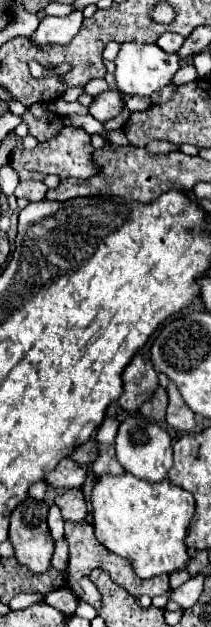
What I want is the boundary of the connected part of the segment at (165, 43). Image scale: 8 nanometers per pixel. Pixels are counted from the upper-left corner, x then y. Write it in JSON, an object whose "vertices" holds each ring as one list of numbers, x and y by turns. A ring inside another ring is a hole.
{"vertices":[[162,34,156,44,158,44,164,52,176,52,176,50,182,46,182,42,184,42,184,38,178,36,178,34]]}

